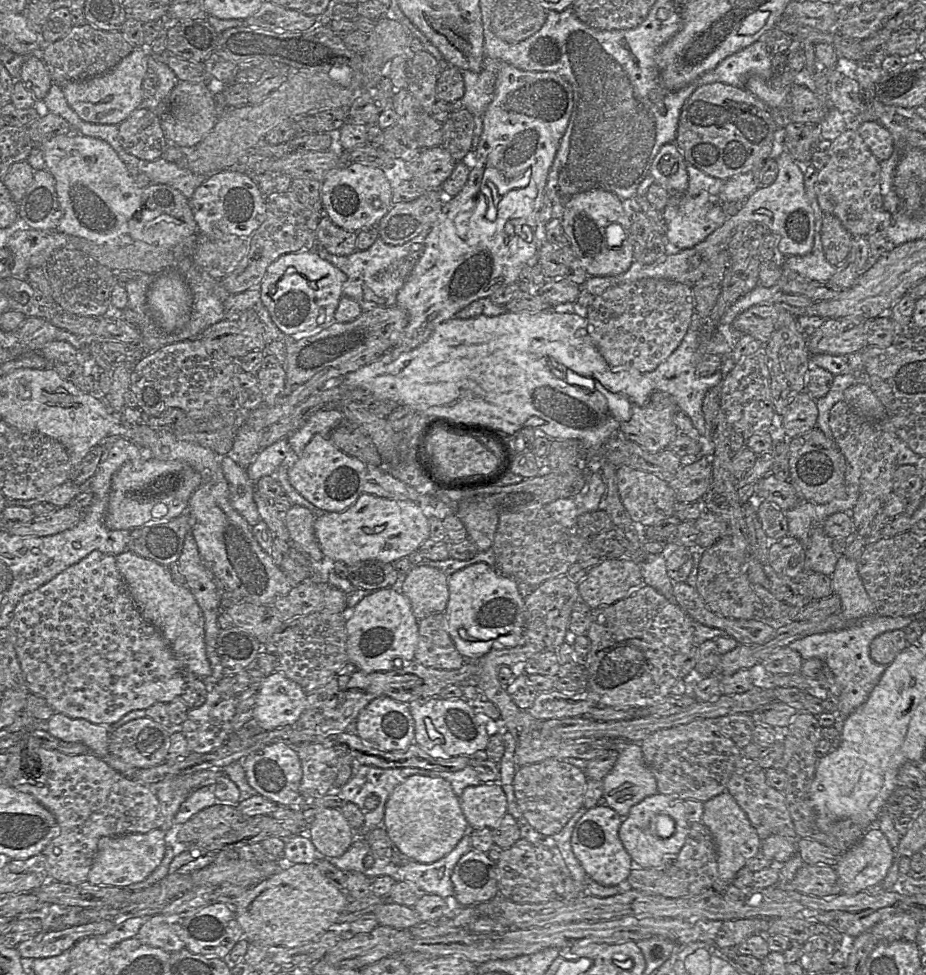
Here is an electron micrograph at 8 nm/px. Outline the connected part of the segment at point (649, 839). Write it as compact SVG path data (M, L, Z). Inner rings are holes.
M658 793L644 799L630 810L629 815L623 818L619 836L624 848L632 858L634 867L658 868L666 862L676 859L686 843L690 829L691 823L687 818L685 801ZM660 814L670 816L676 824L676 830L669 838L661 838L656 835L655 817Z

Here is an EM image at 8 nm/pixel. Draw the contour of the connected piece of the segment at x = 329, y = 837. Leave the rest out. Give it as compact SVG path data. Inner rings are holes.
M325 808L309 823L307 835L318 850L319 858L341 856L356 839L356 833L338 808Z

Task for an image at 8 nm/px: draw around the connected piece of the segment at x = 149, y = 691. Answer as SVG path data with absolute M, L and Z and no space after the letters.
M92 551L44 585L24 595L14 608L7 629L12 636L12 643L30 693L42 697L54 713L61 713L70 718L85 719L94 724L110 726L133 710L146 710L159 702L170 703L174 698L182 695L188 680L188 674L172 653L161 632L146 621L135 607L117 568L115 556L100 551Z

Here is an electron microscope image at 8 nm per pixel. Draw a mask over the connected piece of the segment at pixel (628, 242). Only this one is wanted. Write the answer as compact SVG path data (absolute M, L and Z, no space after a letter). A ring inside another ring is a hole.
M594 189L574 195L565 205L561 222L569 245L590 277L619 275L626 272L633 263L631 218L615 194ZM612 223L618 223L624 231L624 240L619 247L609 246L606 242L605 229Z

